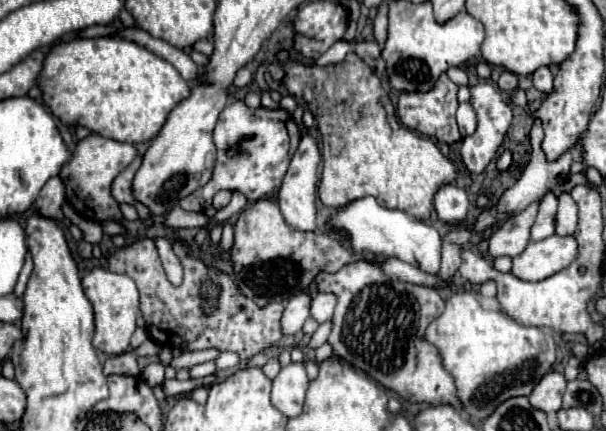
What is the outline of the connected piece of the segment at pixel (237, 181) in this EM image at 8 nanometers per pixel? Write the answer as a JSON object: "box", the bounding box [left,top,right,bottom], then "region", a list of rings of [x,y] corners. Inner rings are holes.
{"box":[180,101,302,211],"region":[[[234,101],[222,111],[214,129],[214,145],[218,149],[218,159],[212,179],[208,181],[208,185],[204,185],[192,195],[192,201],[180,201],[180,207],[186,211],[204,211],[206,207],[212,205],[212,197],[222,189],[244,193],[248,203],[258,201],[272,189],[278,189],[288,169],[290,157],[298,149],[300,137],[302,137],[300,127],[284,109],[264,109],[264,107],[250,109],[246,107],[244,101]],[[228,147],[238,149],[238,153],[234,157],[228,157],[226,155]]]}

